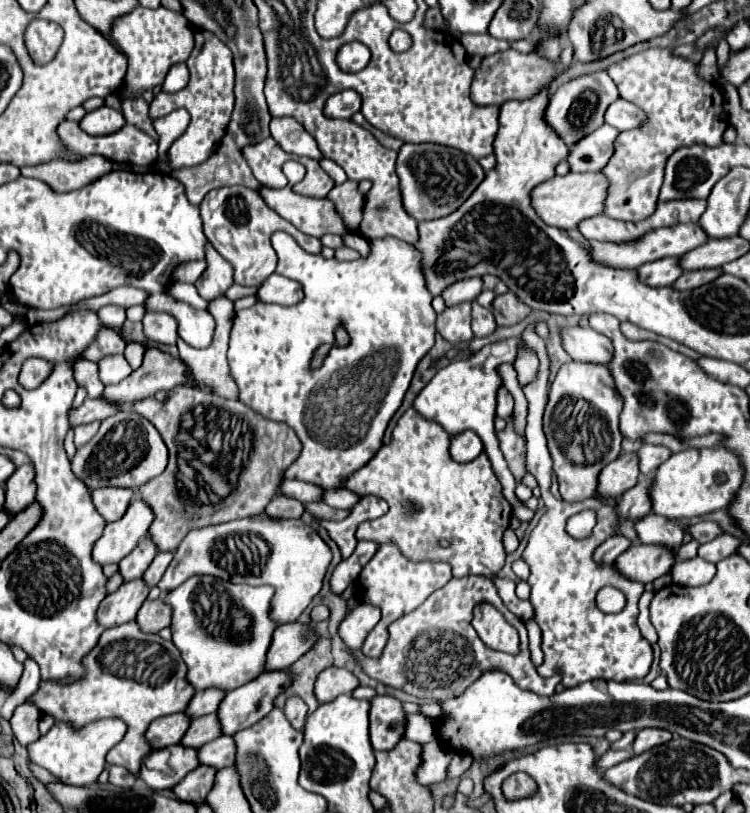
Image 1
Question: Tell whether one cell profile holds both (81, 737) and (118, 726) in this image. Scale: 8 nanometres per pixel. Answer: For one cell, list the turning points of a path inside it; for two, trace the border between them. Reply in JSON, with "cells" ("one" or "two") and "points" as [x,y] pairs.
{"cells":"one","points":[[99,730]]}

